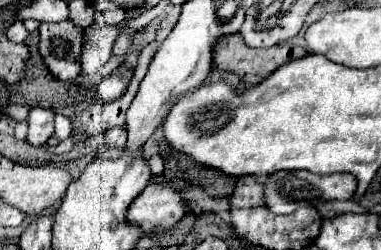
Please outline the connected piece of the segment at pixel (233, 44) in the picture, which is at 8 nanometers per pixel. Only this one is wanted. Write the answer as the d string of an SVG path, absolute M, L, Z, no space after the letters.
M239 34L223 38L215 46L213 66L219 70L235 72L245 84L257 86L271 76L279 66L307 56L307 50L295 44L283 44L273 48L247 48Z

